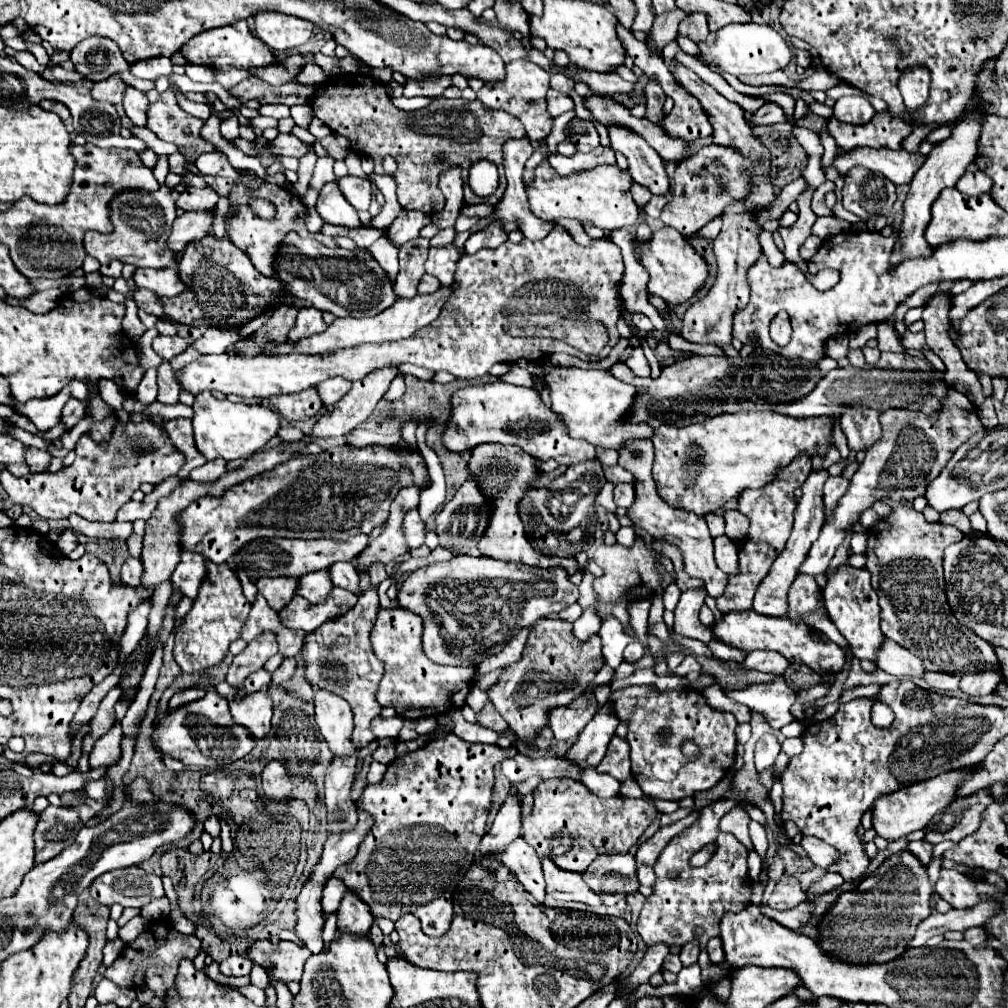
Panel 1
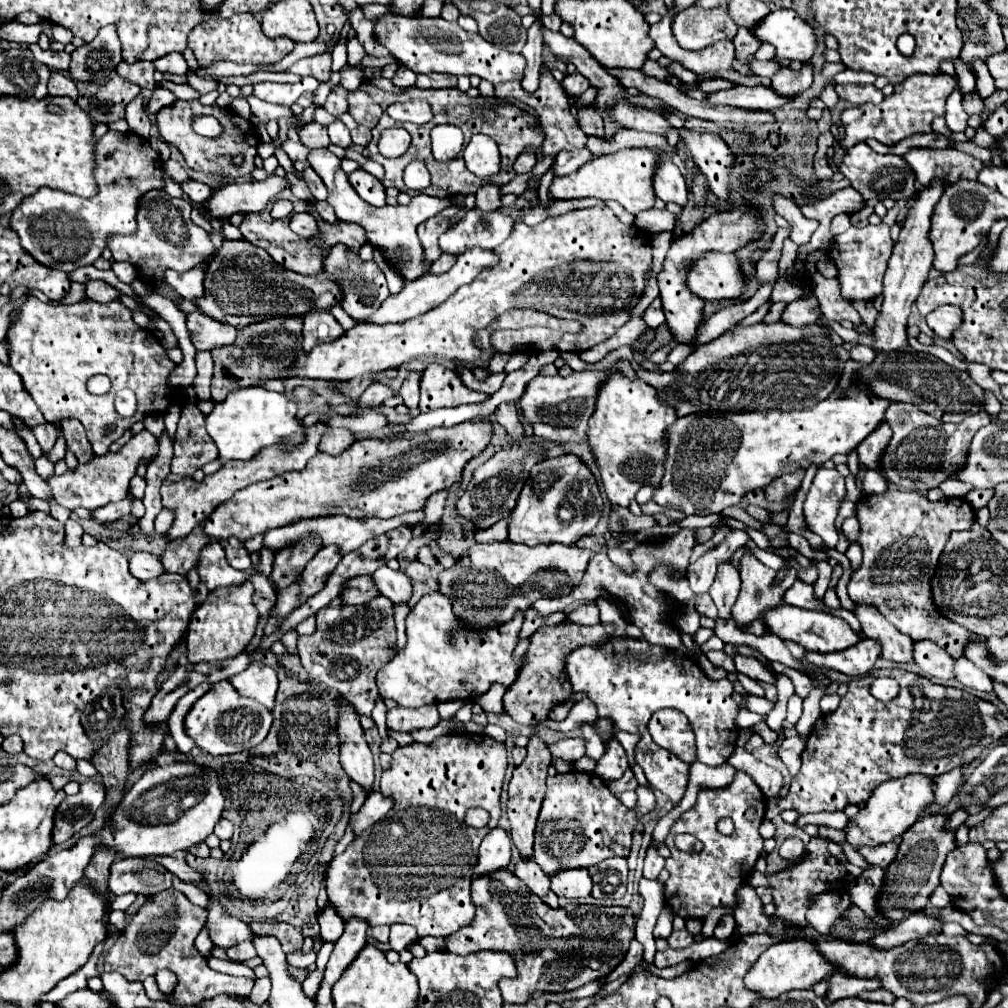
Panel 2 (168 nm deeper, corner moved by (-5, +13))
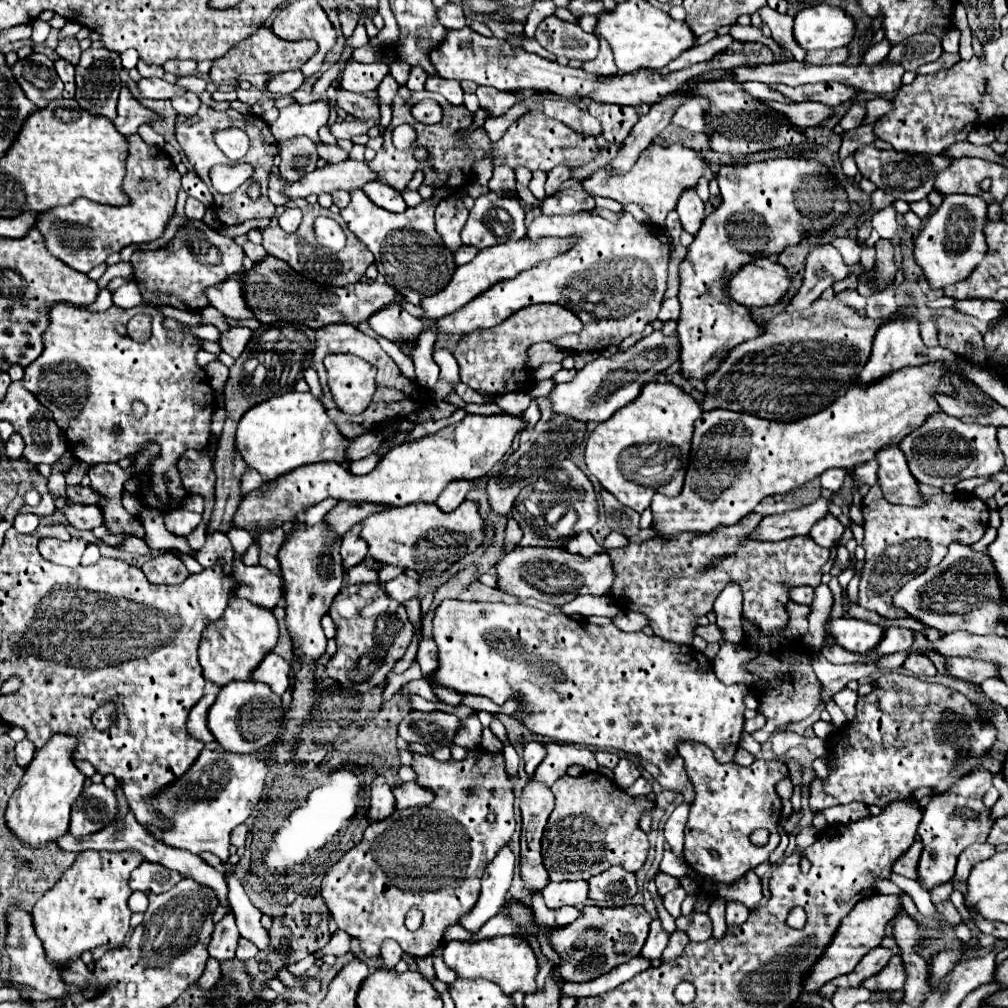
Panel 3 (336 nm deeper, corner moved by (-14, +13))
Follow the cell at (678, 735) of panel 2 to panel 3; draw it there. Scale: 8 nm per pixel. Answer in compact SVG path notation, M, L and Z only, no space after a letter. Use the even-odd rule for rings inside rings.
M692 741L680 745L680 755L686 761L688 779L696 791L684 829L686 863L694 871L714 877L718 883L732 883L746 871L768 861L768 855L780 843L778 821L782 819L782 805L776 793L776 783L788 777L788 767L784 761L776 759L756 759L748 767L740 767L736 763L720 765L708 747ZM760 827L770 831L766 847L756 847L750 841L752 831ZM710 851L718 851L718 857L712 857Z

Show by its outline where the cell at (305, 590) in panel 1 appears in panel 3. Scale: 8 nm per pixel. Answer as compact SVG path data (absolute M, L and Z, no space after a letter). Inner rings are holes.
M354 525L348 533L344 533L340 553L342 553L342 557L344 557L344 567L346 567L346 569L362 563L362 561L368 557L368 545L366 545L366 541L360 537L360 525Z

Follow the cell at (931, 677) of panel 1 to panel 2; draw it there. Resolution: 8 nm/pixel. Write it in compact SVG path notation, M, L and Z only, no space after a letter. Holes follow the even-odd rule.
M959 657L955 659L955 679L965 685L965 687L971 687L971 689L977 689L977 691L993 691L993 681L991 677L987 677L987 673L983 673L977 665L971 665L971 661Z

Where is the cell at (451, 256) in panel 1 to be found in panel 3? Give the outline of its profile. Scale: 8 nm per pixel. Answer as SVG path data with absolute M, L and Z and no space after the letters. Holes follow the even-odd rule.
M492 193L480 195L470 209L470 217L462 229L462 243L472 245L476 249L488 249L490 245L500 245L508 239L522 239L526 235L524 227L524 209L518 197L510 197L508 193Z

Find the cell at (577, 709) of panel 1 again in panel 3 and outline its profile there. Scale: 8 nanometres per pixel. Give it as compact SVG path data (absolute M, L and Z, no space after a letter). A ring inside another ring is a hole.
M596 751L596 761L600 767L606 767L606 769L614 769L616 763L618 763L618 755L614 753L608 753L608 751Z

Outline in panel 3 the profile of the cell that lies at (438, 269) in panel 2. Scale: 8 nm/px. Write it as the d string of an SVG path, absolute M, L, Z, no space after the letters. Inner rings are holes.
M462 245L462 247L454 253L454 257L456 257L456 265L464 265L464 263L472 261L472 259L476 257L476 253L478 253L478 249L472 249L470 245Z

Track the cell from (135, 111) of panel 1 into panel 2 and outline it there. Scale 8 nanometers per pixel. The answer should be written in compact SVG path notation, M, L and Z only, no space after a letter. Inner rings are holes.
M155 85L153 95L151 95L151 99L147 101L147 111L149 111L149 113L157 113L159 109L163 109L163 107L167 107L167 105L171 105L171 103L175 103L175 95L173 95L171 91Z

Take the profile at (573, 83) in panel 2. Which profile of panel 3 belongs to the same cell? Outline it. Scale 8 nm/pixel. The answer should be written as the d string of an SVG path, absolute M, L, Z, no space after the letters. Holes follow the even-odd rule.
M600 41L600 51L598 51L596 59L586 61L584 63L584 69L588 73L596 73L596 75L616 75L618 73L616 63L614 63L614 57L612 57L612 49L610 49L608 41Z

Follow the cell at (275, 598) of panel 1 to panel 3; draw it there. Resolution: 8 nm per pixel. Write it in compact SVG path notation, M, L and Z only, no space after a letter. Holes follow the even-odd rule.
M340 501L326 517L328 517L328 523L340 535L344 535L356 523L364 521L364 517L368 517L372 513L378 513L378 511L384 511L384 509L390 509L390 507L388 505L352 505L348 501Z

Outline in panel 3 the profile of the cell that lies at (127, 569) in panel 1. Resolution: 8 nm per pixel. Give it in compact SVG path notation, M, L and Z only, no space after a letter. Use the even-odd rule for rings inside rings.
M162 553L158 557L148 559L142 571L146 579L154 585L178 585L180 581L184 581L190 575L184 563L172 553Z

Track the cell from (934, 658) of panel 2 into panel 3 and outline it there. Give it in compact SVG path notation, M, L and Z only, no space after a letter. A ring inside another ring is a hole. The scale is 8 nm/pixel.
M952 657L948 661L948 673L962 679L980 685L980 681L988 677L998 677L1000 679L1000 669L992 665L992 661L976 661L968 657Z

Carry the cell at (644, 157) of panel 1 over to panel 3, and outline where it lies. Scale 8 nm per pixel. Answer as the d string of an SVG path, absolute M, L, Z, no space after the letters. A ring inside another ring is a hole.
M688 189L688 191L680 197L676 211L678 211L678 215L680 215L682 227L684 227L690 235L696 235L696 231L700 229L702 219L704 219L704 203L702 203L700 197L696 195L696 189Z

